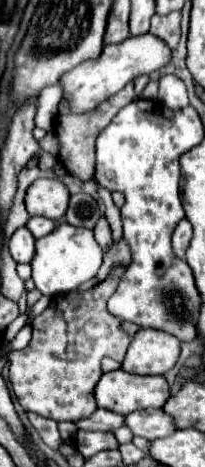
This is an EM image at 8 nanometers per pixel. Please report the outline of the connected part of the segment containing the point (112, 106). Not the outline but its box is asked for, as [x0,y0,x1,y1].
[55,84,137,180]

